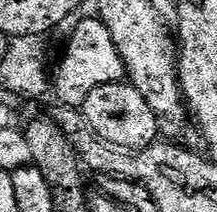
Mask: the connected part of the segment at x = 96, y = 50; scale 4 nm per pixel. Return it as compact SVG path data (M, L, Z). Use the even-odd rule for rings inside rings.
M101 19L82 20L74 28L70 41L66 44L66 53L52 76L52 92L66 104L80 106L96 90L105 84L117 84L126 76L126 67L116 50L112 34L108 34L108 26Z

